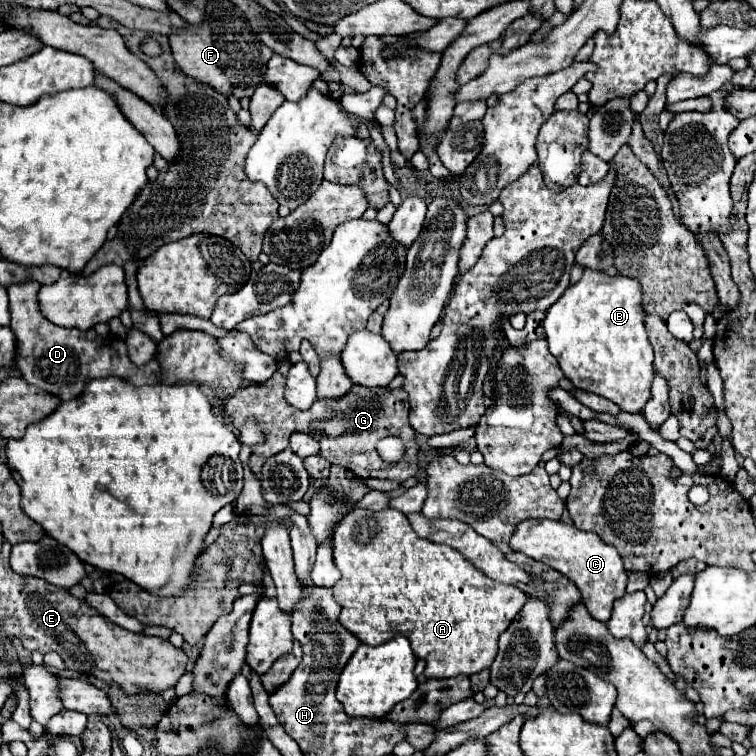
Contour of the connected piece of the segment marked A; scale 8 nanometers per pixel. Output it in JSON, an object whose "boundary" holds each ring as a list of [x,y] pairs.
{"boundary":[[[356,509],[352,513],[348,513],[342,523],[338,525],[336,533],[334,533],[334,563],[336,567],[340,569],[342,573],[342,579],[332,587],[332,593],[334,593],[334,601],[340,605],[340,615],[338,615],[338,623],[350,631],[354,637],[358,637],[360,643],[366,643],[366,645],[382,645],[386,641],[390,641],[392,637],[406,637],[412,645],[412,651],[418,659],[426,661],[426,669],[424,669],[424,675],[428,679],[448,679],[448,677],[454,677],[454,675],[474,675],[482,669],[490,669],[494,657],[496,657],[496,651],[498,651],[498,637],[502,635],[502,631],[506,631],[506,627],[514,621],[514,617],[518,615],[518,611],[524,607],[526,603],[526,593],[522,589],[518,589],[516,585],[502,585],[502,583],[496,583],[494,579],[488,579],[486,575],[482,575],[472,563],[468,563],[462,555],[458,555],[456,549],[448,547],[448,545],[436,545],[432,541],[426,541],[426,539],[420,539],[414,529],[410,527],[410,521],[404,513],[396,511],[396,509],[382,509],[378,513],[374,511],[368,511],[368,509]]]}

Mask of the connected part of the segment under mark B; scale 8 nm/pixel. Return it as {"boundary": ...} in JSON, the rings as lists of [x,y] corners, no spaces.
{"boundary":[[[586,269],[582,279],[568,287],[562,295],[562,299],[558,299],[558,303],[554,303],[554,307],[550,307],[550,311],[546,313],[546,319],[544,319],[544,331],[546,331],[546,341],[548,341],[548,349],[550,353],[558,359],[560,363],[560,369],[564,371],[564,377],[572,381],[572,385],[576,389],[586,389],[588,393],[596,393],[596,395],[602,395],[610,401],[614,401],[622,411],[626,413],[640,413],[646,405],[646,401],[650,399],[650,387],[652,387],[652,379],[654,379],[654,367],[652,367],[652,347],[650,347],[650,341],[648,341],[648,335],[646,335],[646,329],[644,329],[644,307],[642,307],[642,291],[640,291],[640,283],[636,279],[630,279],[630,277],[608,277],[604,273],[598,273],[598,271],[592,271],[592,269]]]}

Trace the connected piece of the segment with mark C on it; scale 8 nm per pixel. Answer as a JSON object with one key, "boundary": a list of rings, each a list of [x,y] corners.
{"boundary":[[[526,519],[516,527],[510,539],[510,549],[526,553],[528,557],[542,561],[552,569],[560,571],[564,577],[568,577],[580,589],[582,601],[596,621],[606,623],[612,613],[612,603],[626,593],[628,573],[622,565],[618,551],[602,543],[598,535],[580,531],[574,525],[566,525],[562,521]]]}

